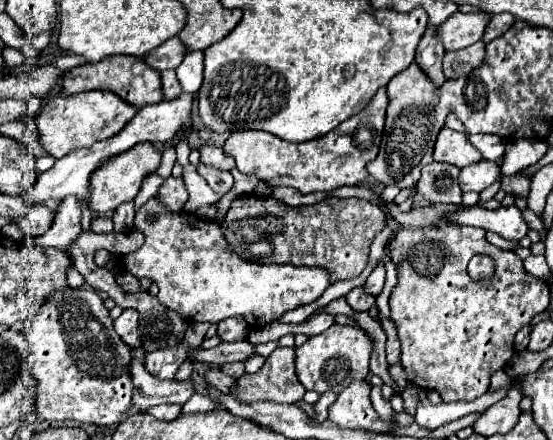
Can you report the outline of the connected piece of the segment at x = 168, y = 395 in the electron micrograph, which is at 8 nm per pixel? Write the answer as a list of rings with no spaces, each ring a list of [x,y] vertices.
[[[133,359],[131,363],[131,375],[133,375],[133,407],[139,411],[145,411],[153,405],[165,405],[165,403],[177,403],[185,405],[187,399],[195,393],[193,391],[193,379],[189,381],[163,381],[147,373],[141,361]]]

